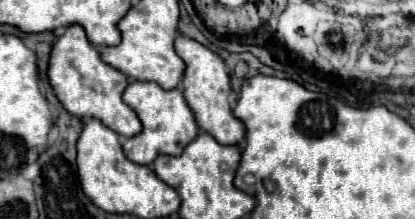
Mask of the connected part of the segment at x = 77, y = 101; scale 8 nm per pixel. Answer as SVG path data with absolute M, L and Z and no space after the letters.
M79 24L69 26L67 32L59 36L59 40L53 44L49 60L49 82L61 104L73 116L99 118L107 128L115 130L125 138L131 138L143 130L135 110L127 106L121 98L123 90L129 86L129 78L101 60L99 50L89 42L83 26Z

